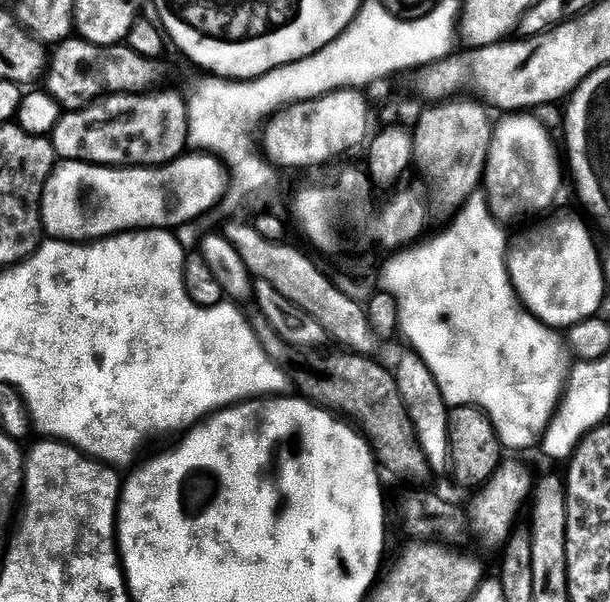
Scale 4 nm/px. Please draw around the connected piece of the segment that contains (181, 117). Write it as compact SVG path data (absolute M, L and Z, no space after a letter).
M150 92L147 94L110 94L94 102L92 106L87 106L83 110L74 110L72 112L62 113L61 119L58 121L51 133L51 141L53 147L57 150L57 157L61 160L70 162L92 162L95 166L120 166L128 168L130 166L165 166L168 162L182 157L186 153L189 146L189 107L186 99L180 98L177 94L161 94L165 92Z

